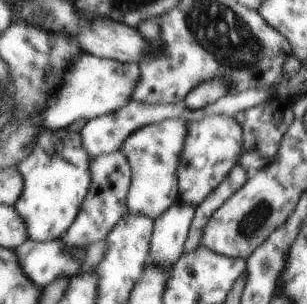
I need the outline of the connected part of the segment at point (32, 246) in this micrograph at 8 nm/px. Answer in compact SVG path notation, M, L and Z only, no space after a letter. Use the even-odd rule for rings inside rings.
M29 237L16 251L27 275L43 287L79 274L87 259L85 248L70 246L63 238L39 241Z

